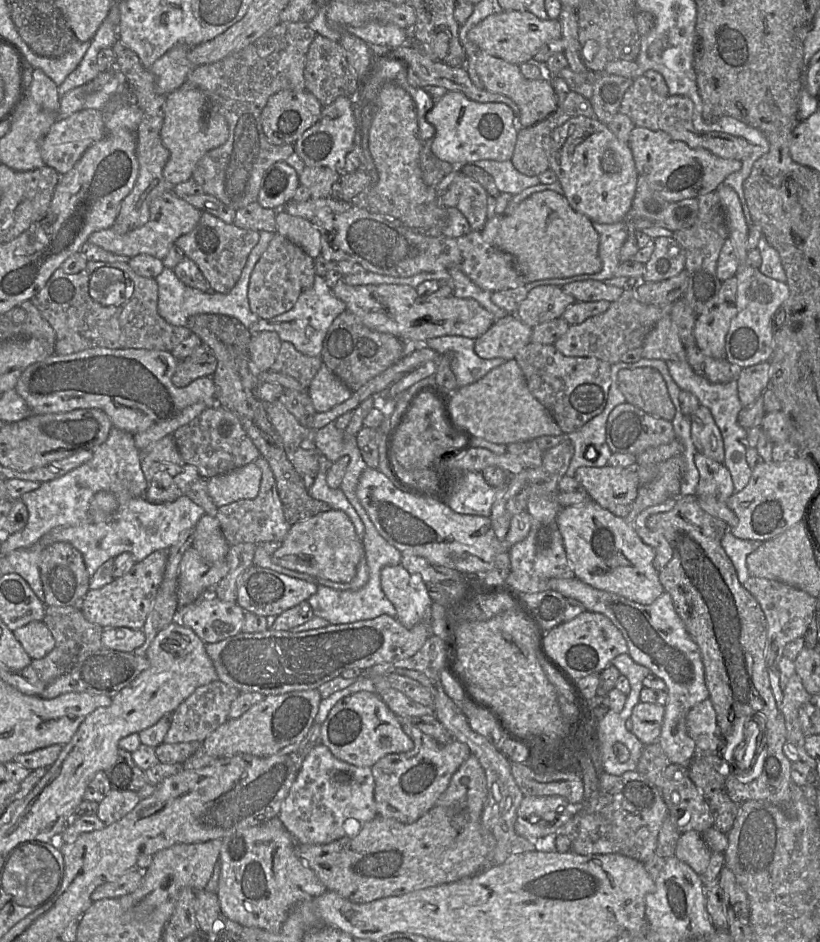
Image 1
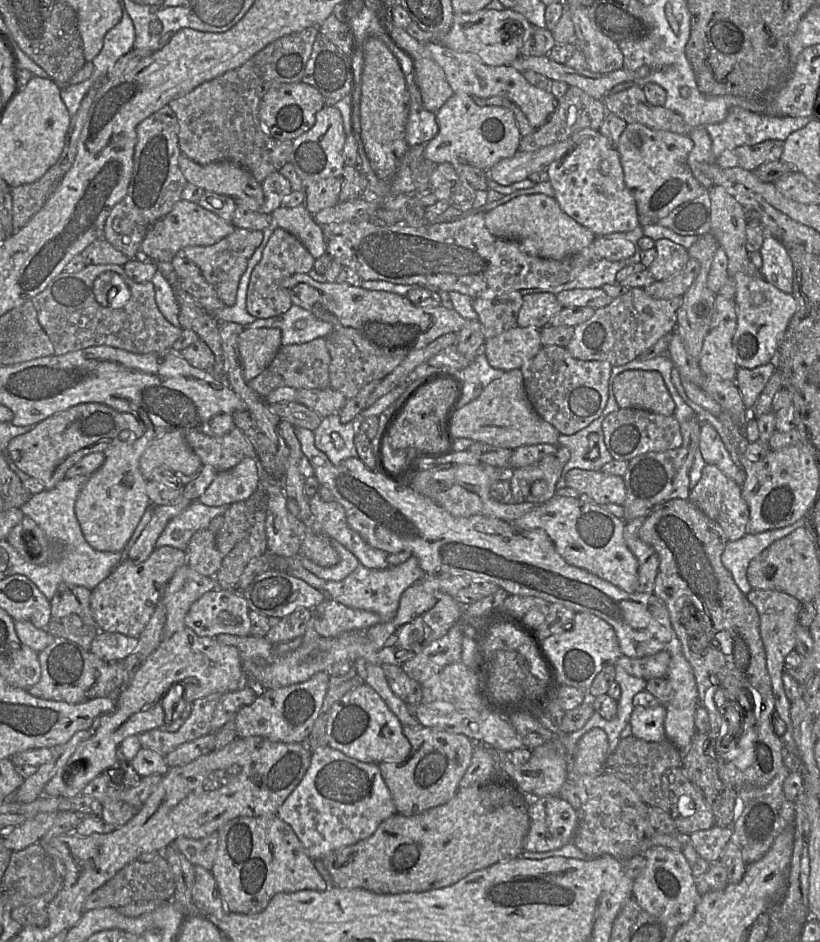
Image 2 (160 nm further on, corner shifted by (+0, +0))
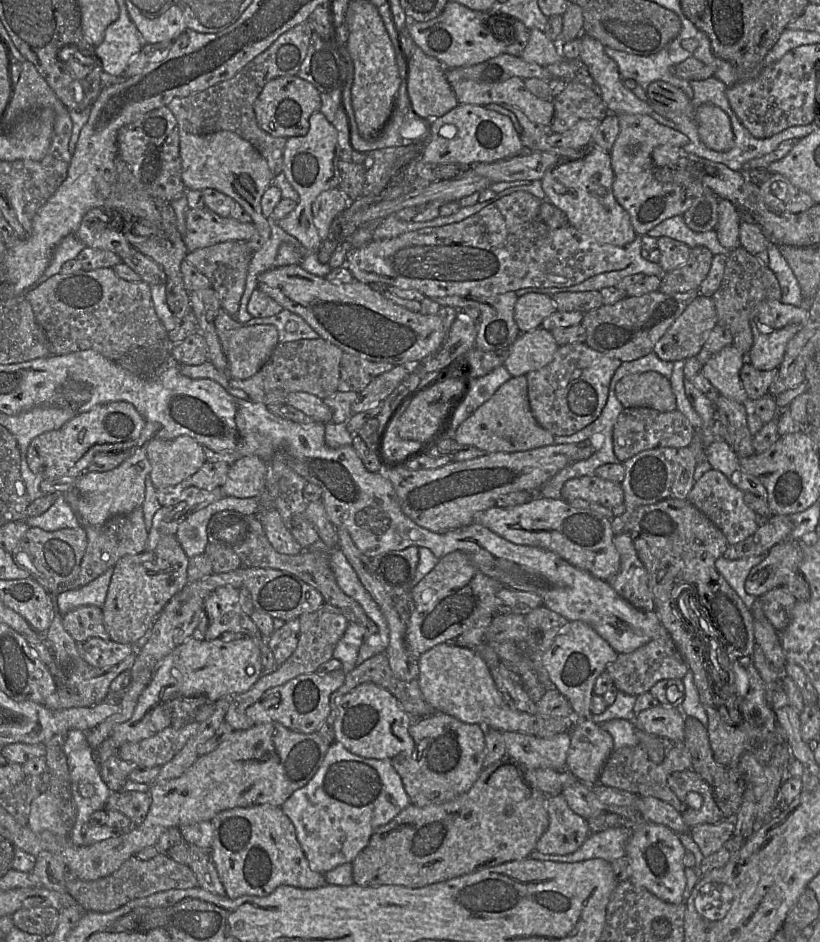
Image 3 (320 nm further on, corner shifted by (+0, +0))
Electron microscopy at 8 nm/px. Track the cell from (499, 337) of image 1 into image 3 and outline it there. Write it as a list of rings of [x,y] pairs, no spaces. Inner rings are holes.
[[[539,327],[518,336],[508,348],[503,366],[512,377],[526,375],[548,365],[558,348],[551,332]]]

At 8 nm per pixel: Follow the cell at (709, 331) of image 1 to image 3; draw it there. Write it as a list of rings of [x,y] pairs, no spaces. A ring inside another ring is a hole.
[[[734,345],[726,346],[703,365],[703,374],[721,395],[749,404],[740,376],[746,356]]]

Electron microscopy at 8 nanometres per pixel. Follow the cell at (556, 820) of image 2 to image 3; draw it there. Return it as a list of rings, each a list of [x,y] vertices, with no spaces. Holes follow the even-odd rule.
[[[547,795],[549,825],[535,850],[543,854],[567,855],[575,852],[591,834],[588,822],[576,814],[563,795]]]

